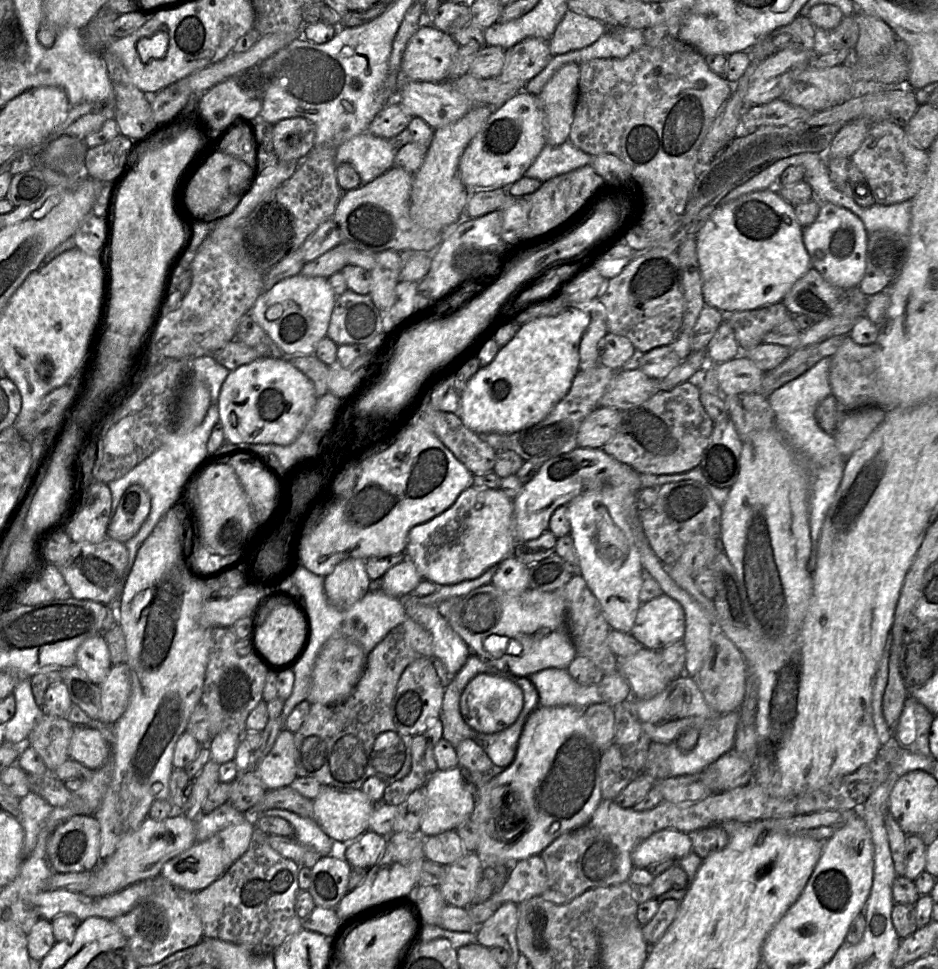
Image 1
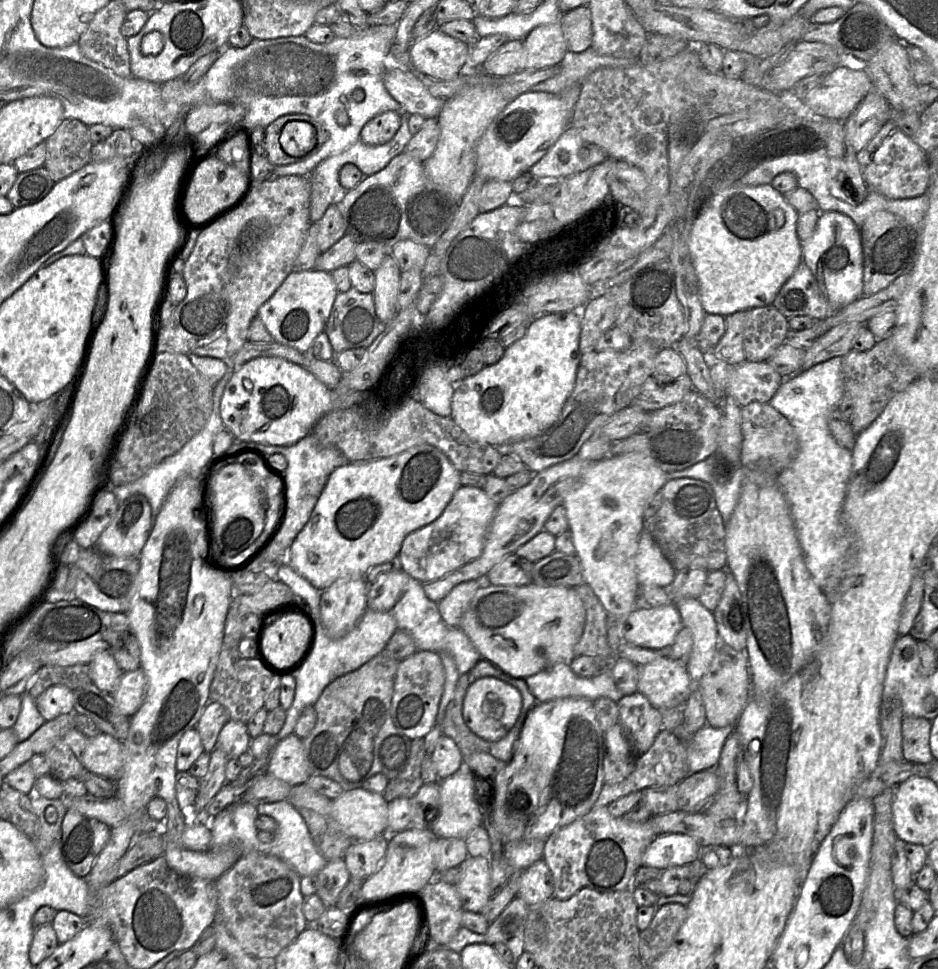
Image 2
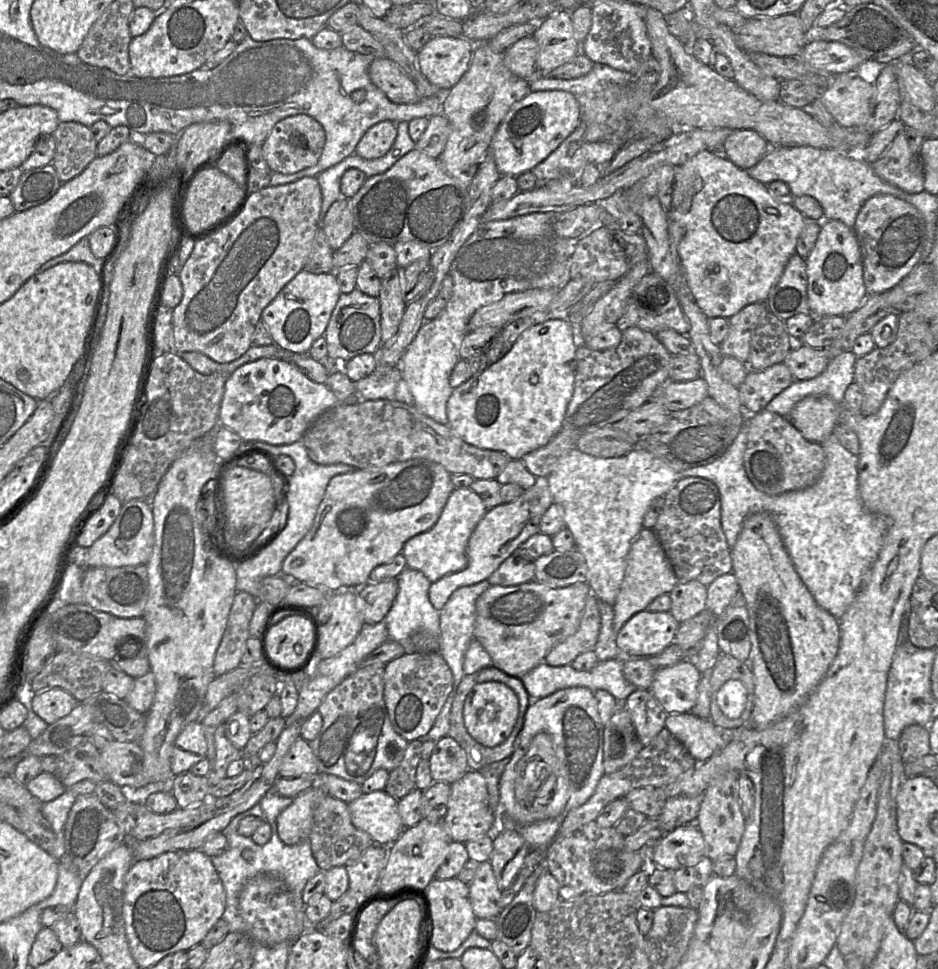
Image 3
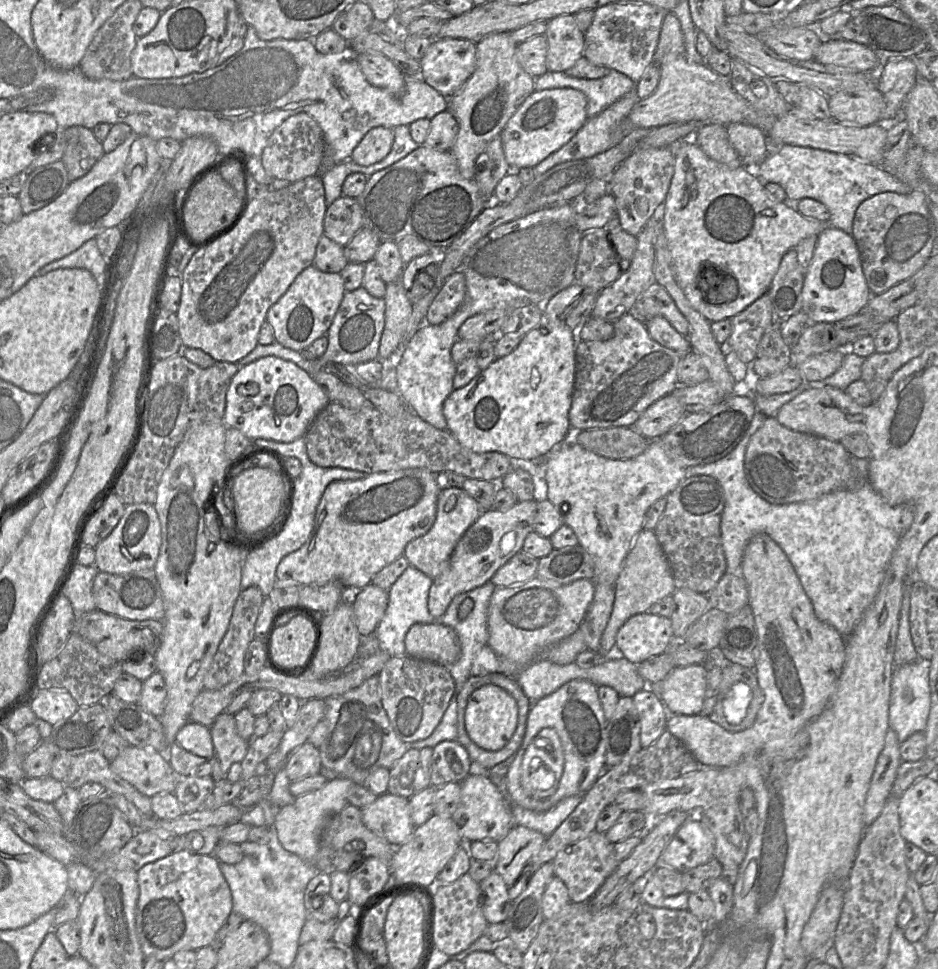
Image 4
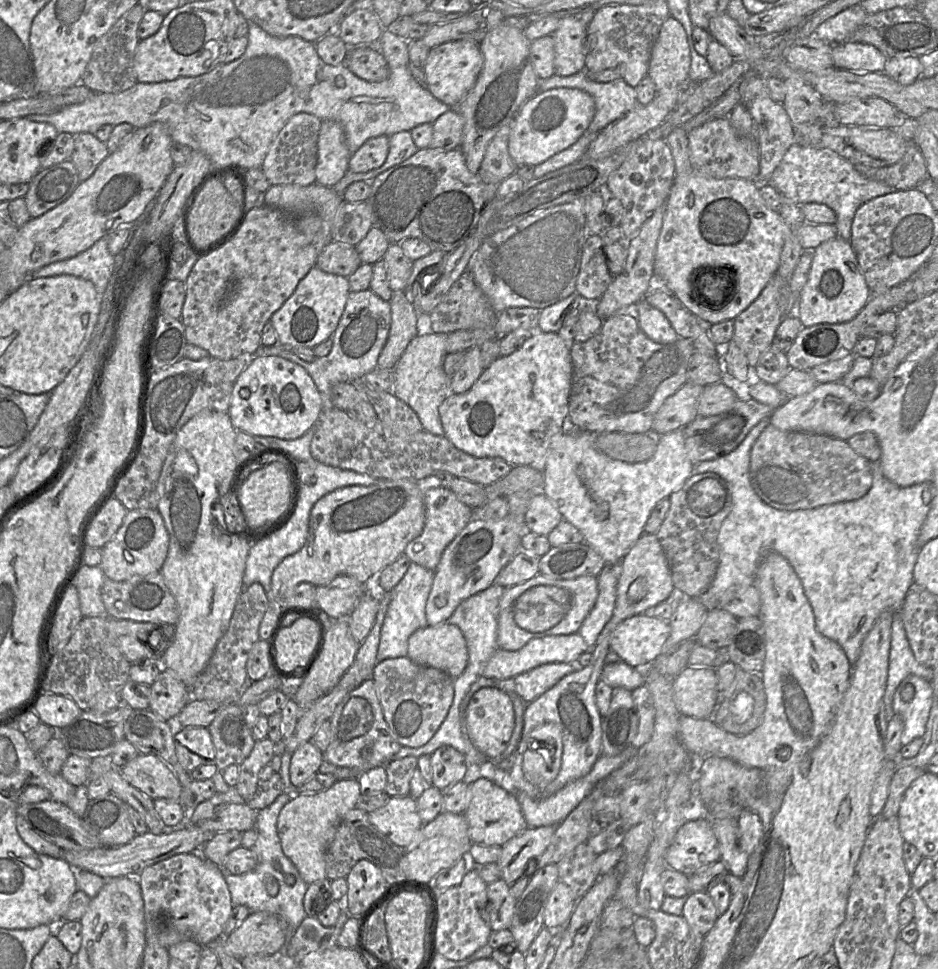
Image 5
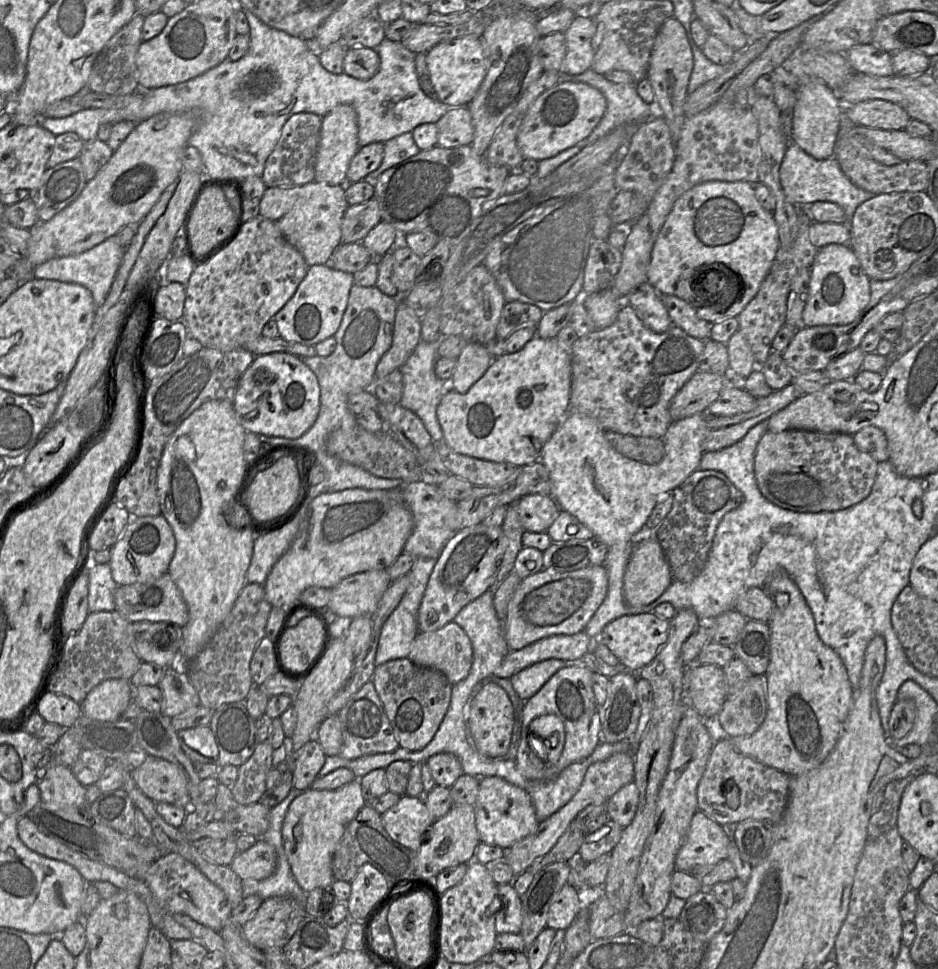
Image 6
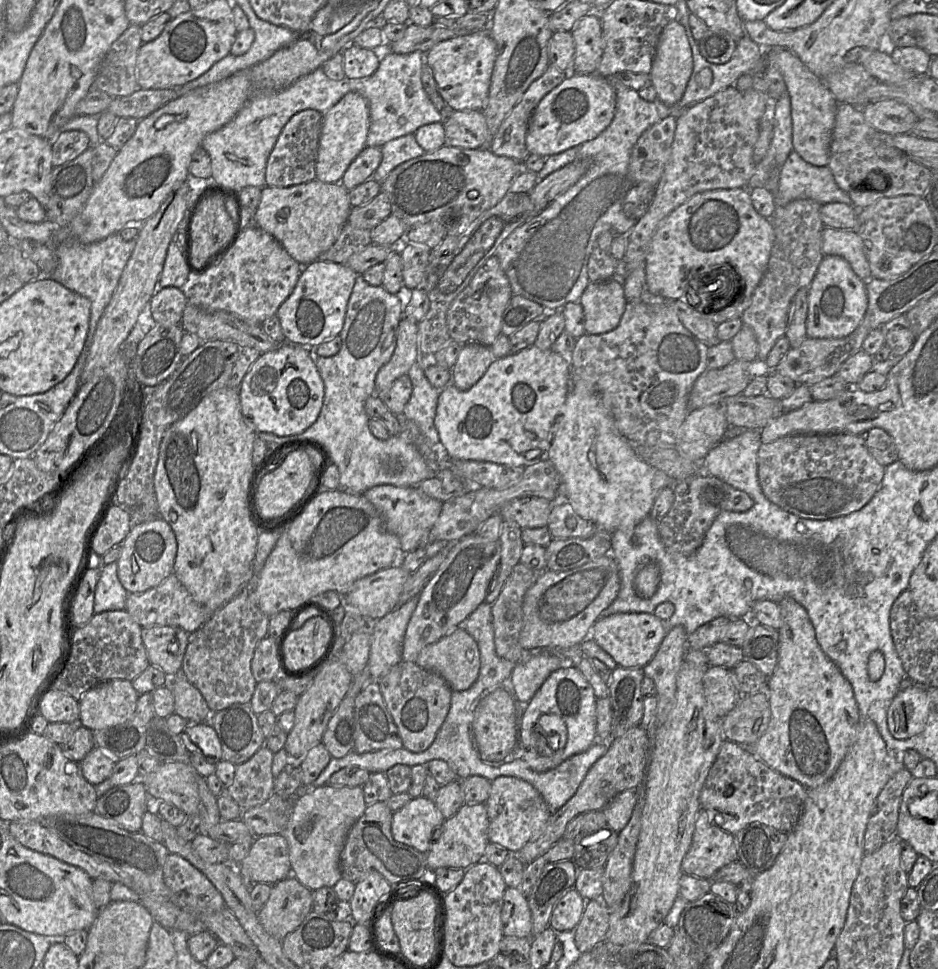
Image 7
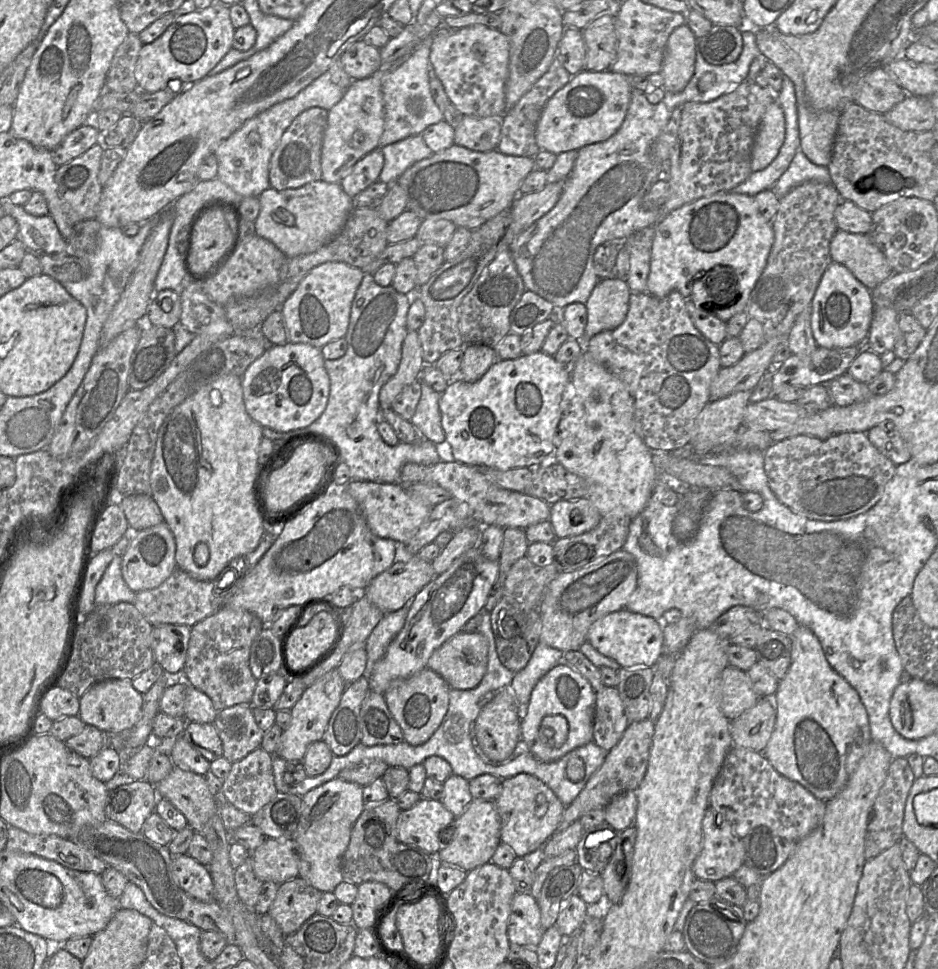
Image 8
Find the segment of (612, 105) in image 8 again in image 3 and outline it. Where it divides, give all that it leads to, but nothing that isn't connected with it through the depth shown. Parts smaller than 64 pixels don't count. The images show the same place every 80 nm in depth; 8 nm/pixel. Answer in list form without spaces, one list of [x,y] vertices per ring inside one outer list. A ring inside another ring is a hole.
[[[529,92],[511,106],[493,136],[489,152],[501,176],[517,177],[547,158],[580,123],[580,104],[571,93]]]

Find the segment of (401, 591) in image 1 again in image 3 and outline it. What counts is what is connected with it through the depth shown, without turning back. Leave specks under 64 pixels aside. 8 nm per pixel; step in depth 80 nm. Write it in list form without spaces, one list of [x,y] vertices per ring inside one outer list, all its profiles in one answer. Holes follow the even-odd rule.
[[[397,578],[368,582],[356,591],[356,607],[364,624],[376,624],[385,619],[393,605],[398,593]]]

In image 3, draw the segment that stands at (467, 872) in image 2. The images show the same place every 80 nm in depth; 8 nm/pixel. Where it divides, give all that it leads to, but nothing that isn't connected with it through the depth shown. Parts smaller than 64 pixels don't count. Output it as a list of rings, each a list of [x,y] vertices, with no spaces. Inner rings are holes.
[[[489,861],[481,862],[476,870],[476,874],[472,882],[469,884],[469,897],[473,912],[477,919],[496,919],[500,912],[502,891],[499,890],[496,878]]]

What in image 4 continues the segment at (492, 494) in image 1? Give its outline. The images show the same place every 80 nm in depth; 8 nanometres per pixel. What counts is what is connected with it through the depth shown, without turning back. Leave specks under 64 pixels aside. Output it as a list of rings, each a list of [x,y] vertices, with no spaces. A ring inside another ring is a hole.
[[[442,488],[438,495],[433,526],[425,535],[409,542],[403,556],[411,566],[434,580],[446,569],[457,543],[482,512],[477,501],[462,488]]]

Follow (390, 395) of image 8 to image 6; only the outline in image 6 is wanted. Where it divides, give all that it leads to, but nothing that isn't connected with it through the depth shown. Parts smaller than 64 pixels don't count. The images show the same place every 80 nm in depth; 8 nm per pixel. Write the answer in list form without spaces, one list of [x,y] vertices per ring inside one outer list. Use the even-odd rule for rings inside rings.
[[[399,301],[395,313],[392,342],[376,366],[375,378],[382,378],[393,370],[399,369],[420,341],[420,318],[404,301]]]

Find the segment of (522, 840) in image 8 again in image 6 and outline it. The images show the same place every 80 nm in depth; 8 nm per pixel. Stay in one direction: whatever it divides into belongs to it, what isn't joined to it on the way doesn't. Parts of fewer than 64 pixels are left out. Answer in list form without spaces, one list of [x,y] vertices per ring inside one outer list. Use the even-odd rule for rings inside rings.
[[[500,777],[480,778],[474,810],[480,843],[498,846],[504,850],[533,833],[540,823],[530,795]]]

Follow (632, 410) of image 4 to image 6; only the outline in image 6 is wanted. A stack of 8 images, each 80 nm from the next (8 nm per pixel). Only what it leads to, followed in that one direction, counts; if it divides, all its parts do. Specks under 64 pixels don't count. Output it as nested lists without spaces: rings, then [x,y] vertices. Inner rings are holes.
[[[628,304],[619,311],[615,322],[603,329],[577,338],[571,348],[572,386],[569,411],[595,420],[604,431],[661,439],[673,422],[669,412],[672,398],[698,371],[704,342],[672,325],[664,333],[648,329]]]

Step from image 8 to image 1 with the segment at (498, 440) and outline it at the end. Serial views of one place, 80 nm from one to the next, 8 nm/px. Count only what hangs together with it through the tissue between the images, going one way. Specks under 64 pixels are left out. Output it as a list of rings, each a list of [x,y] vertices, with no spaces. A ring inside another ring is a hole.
[[[568,307],[553,316],[544,316],[523,324],[512,340],[500,348],[494,360],[468,381],[459,396],[458,415],[471,431],[481,433],[515,433],[547,417],[554,406],[569,392],[580,363],[580,342],[590,323],[585,308]]]

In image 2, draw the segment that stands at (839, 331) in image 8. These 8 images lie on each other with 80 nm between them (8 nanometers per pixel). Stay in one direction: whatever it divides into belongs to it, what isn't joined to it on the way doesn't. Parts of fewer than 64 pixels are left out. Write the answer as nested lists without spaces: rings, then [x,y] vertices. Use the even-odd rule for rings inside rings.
[[[820,212],[810,239],[801,243],[802,260],[812,272],[817,286],[835,311],[863,296],[863,251],[860,231],[853,220],[839,212]]]

